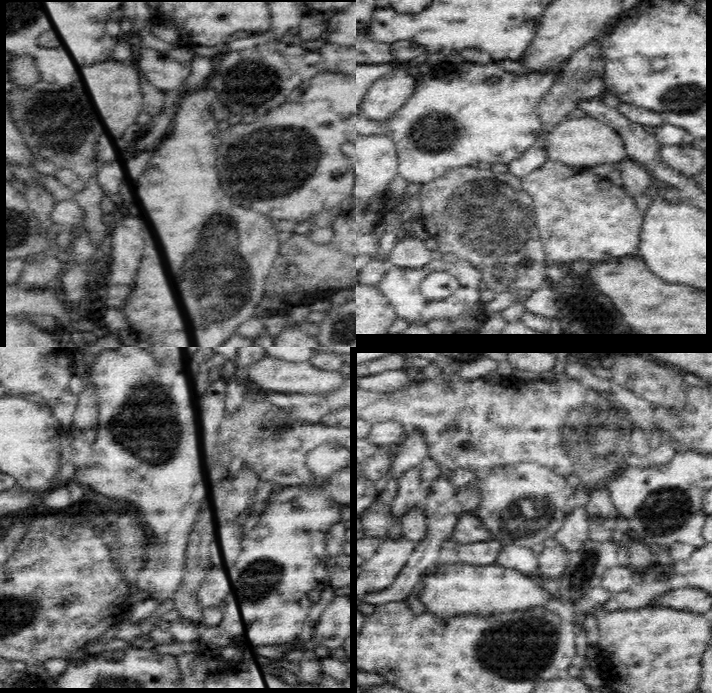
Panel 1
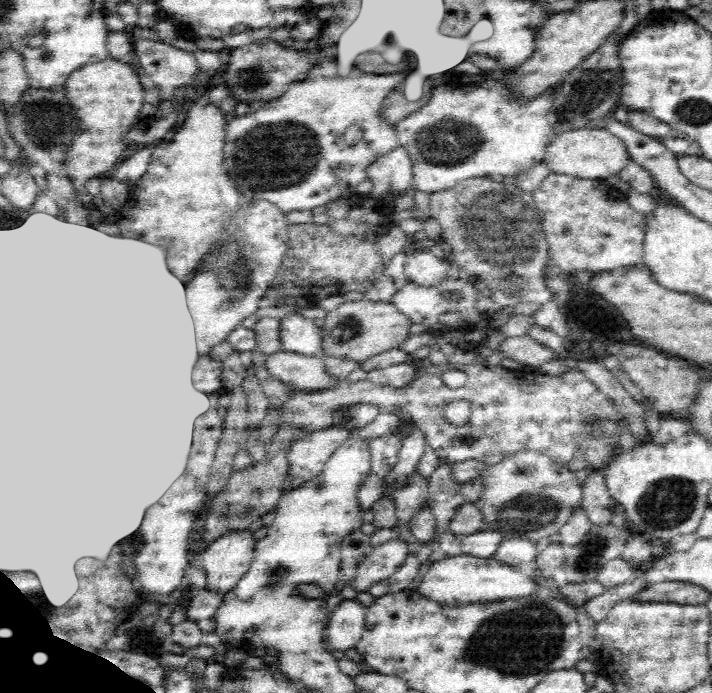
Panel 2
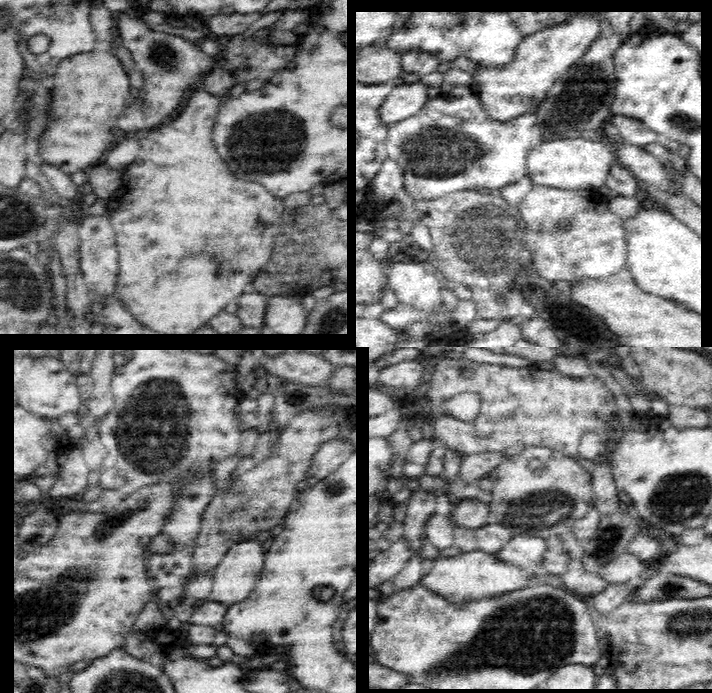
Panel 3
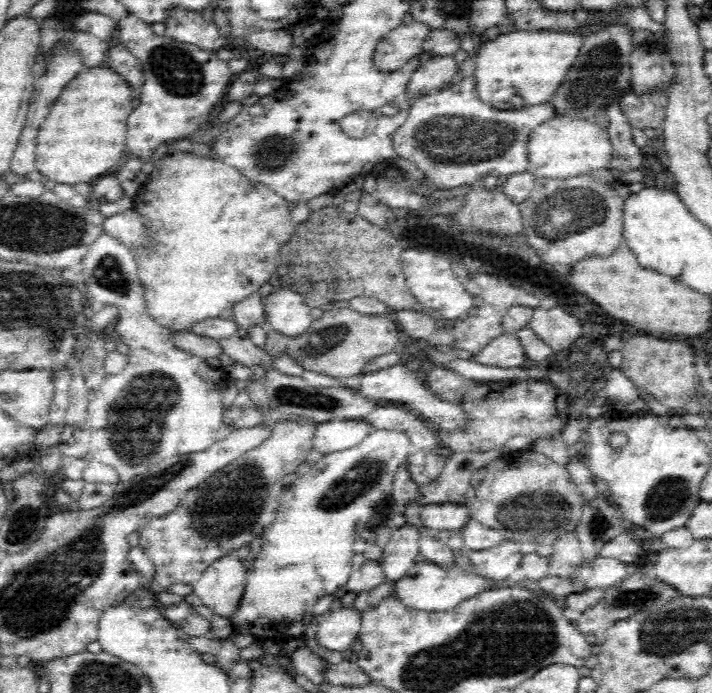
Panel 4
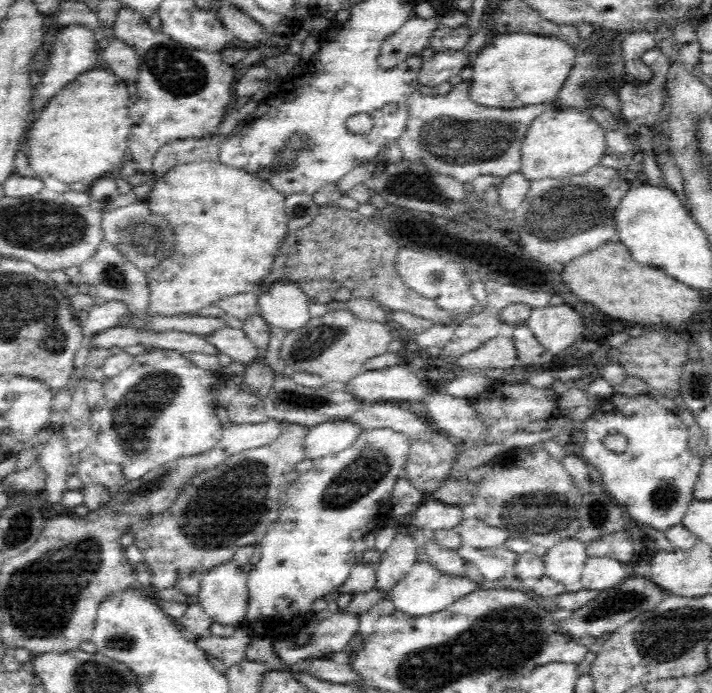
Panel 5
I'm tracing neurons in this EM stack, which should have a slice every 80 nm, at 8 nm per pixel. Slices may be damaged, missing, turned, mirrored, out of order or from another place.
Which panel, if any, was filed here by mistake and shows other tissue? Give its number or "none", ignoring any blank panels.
none

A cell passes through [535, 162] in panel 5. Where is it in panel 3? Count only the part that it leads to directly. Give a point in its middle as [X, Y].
[573, 164]

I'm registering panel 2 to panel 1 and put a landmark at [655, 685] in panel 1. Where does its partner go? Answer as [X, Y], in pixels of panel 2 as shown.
[657, 678]

